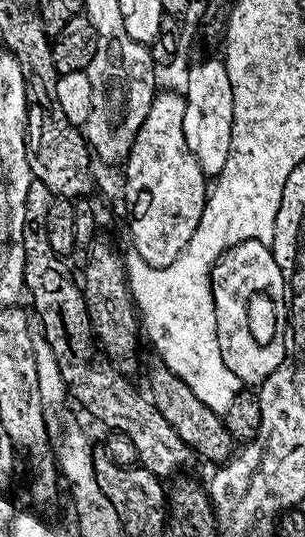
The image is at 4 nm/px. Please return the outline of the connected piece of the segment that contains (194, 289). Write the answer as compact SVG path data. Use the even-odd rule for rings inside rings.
M194 242L185 245L181 257L173 261L173 265L154 267L146 263L134 249L128 250L125 255L127 269L127 283L131 296L140 304L147 303L151 295L155 299L164 299L167 304L156 315L148 317L142 324L141 331L149 342L155 346L155 351L160 355L162 366L167 367L213 413L223 416L239 396L241 384L237 373L225 365L225 357L221 357L221 345L217 345L217 317L211 296L211 268L210 262L206 263L201 256L195 255L197 249ZM179 299L188 299L193 306L183 307Z

